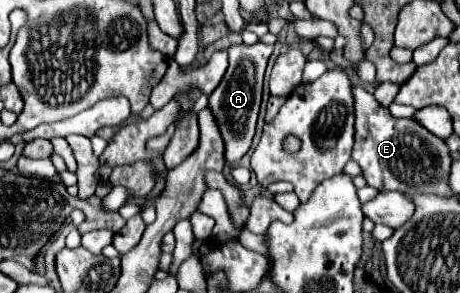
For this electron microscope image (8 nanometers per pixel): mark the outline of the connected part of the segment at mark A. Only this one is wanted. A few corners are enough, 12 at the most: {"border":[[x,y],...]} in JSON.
{"border":[[272,45],[230,47],[208,107],[226,163],[252,145]]}

